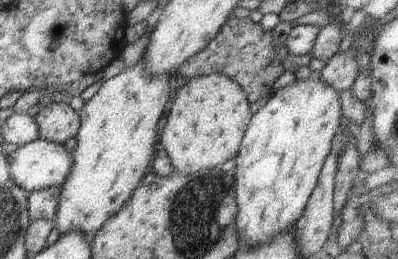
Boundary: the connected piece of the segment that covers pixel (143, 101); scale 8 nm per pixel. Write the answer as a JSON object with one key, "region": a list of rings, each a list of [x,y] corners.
{"region":[[[140,59],[134,67],[125,66],[119,75],[104,81],[98,93],[85,102],[79,112],[81,125],[77,133],[77,147],[72,153],[72,169],[62,185],[53,222],[60,237],[72,231],[80,231],[91,237],[126,205],[126,201],[141,185],[142,178],[151,171],[155,150],[159,146],[157,125],[170,99],[168,94],[172,78],[169,75],[148,75],[144,71],[144,60]]]}

